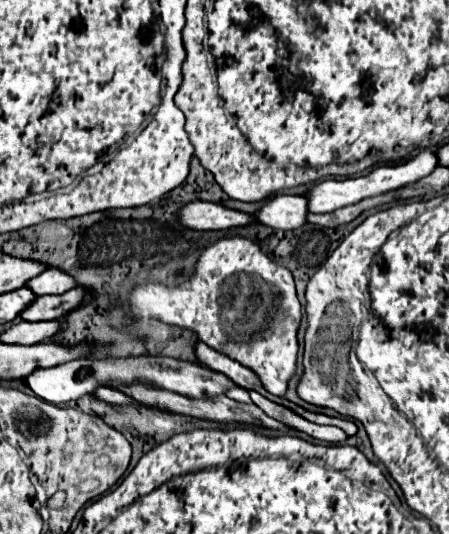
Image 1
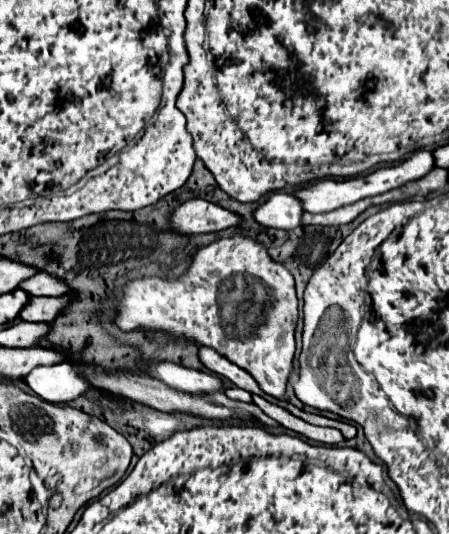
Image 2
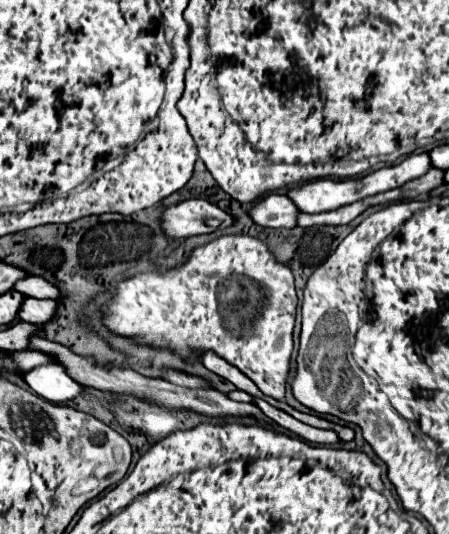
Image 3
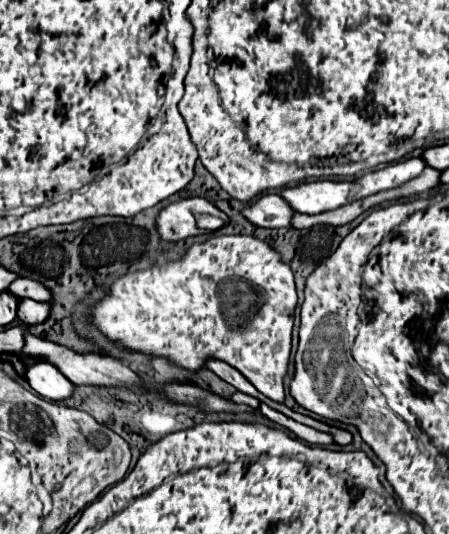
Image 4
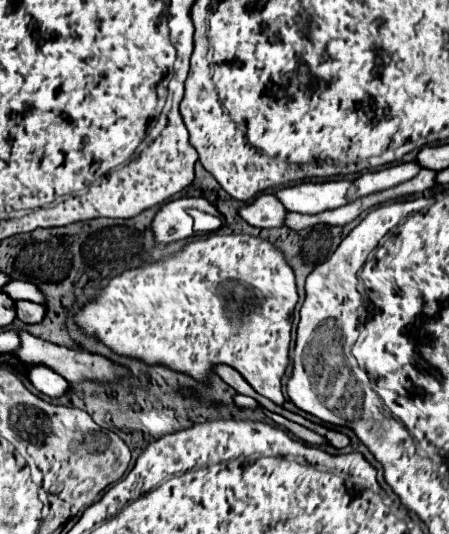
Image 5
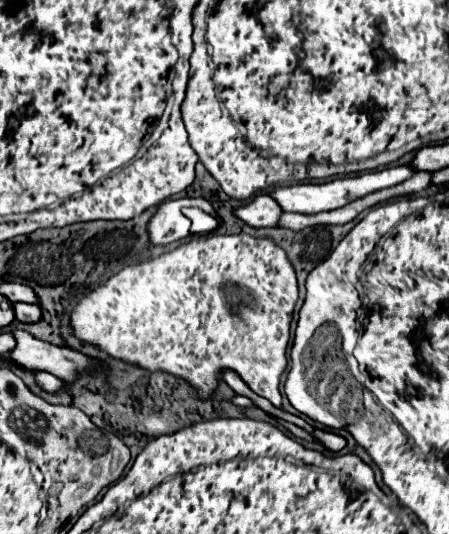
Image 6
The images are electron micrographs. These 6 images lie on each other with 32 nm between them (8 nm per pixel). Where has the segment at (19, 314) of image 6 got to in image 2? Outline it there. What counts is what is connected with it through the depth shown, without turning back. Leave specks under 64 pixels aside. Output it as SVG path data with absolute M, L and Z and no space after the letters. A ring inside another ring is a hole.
M72 292L64 294L64 296L56 296L56 298L32 298L28 300L26 308L22 310L22 320L26 322L52 322L56 318L56 314L60 314L76 296L72 296Z

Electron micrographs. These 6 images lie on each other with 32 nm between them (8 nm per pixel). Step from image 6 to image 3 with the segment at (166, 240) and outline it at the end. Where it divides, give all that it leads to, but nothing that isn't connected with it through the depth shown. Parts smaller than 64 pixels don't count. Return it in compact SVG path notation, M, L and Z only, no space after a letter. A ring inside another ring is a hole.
M190 198L176 206L170 206L164 212L162 226L164 226L166 236L188 238L194 234L210 234L210 232L218 230L218 228L212 228L206 224L210 218L220 220L220 228L228 228L234 224L232 214L224 212L216 204L202 200L202 198Z

